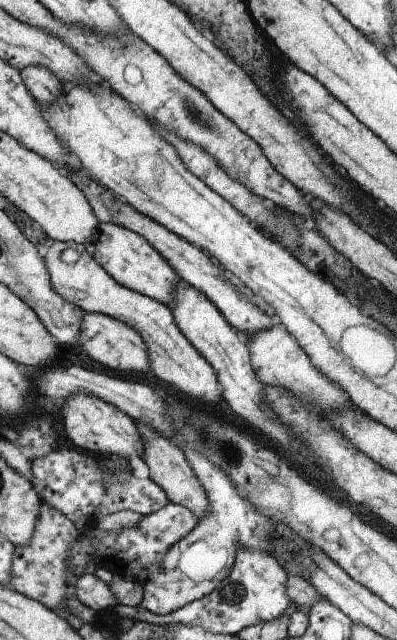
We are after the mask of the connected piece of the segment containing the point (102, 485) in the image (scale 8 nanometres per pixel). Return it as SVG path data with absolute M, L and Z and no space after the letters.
M56 450L46 454L43 458L34 458L32 463L32 486L34 490L40 494L41 500L46 502L48 506L56 508L68 518L75 522L81 516L86 517L87 528L97 527L98 520L104 516L114 514L116 512L136 512L140 515L148 515L160 508L164 508L169 502L164 490L155 484L150 478L138 478L133 473L128 476L118 476L112 474L108 470L104 470L100 466L100 461L96 456L78 452L78 450Z

